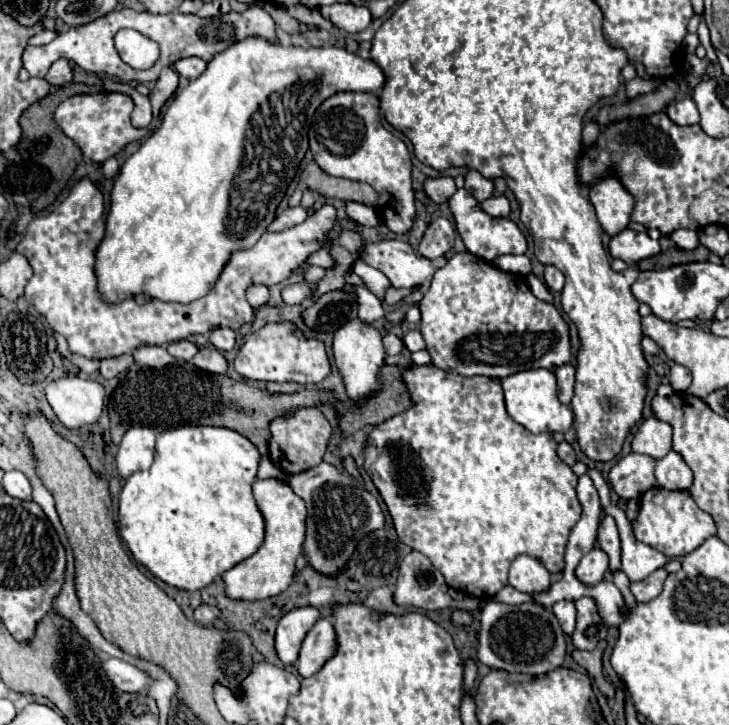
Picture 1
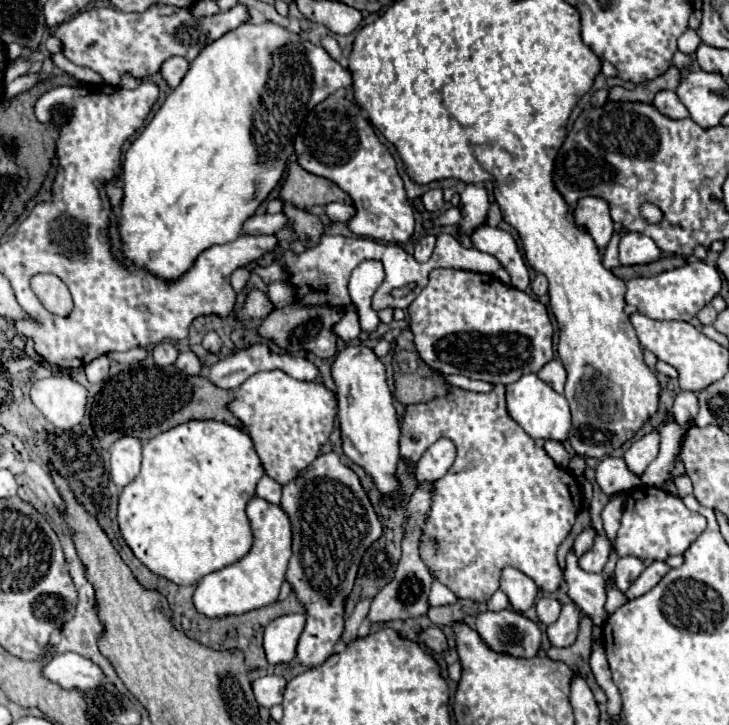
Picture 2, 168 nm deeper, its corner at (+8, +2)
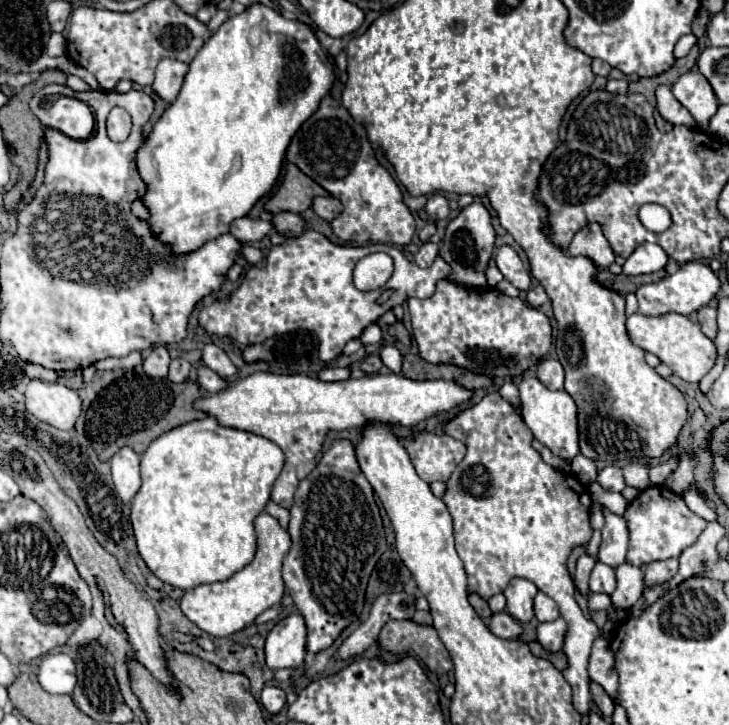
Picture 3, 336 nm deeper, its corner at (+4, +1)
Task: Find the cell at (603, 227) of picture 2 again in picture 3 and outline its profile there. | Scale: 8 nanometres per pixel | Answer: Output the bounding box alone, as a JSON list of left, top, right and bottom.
[568,221,614,267]

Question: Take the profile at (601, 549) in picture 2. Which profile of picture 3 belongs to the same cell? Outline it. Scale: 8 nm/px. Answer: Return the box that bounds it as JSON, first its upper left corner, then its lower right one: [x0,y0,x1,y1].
[598,513,628,567]

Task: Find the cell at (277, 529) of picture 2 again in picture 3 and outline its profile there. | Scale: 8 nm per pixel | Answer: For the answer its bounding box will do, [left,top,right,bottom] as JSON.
[182,511,292,637]

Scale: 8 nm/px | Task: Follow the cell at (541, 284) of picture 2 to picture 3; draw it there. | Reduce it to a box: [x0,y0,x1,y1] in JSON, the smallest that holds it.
[528,285,548,307]

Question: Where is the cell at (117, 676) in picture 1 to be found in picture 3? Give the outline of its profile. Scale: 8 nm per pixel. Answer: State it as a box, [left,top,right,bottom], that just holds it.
[38,653,76,693]

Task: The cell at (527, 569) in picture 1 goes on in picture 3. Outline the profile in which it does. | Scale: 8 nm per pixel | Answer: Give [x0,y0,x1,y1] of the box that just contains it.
[504,577,538,623]

